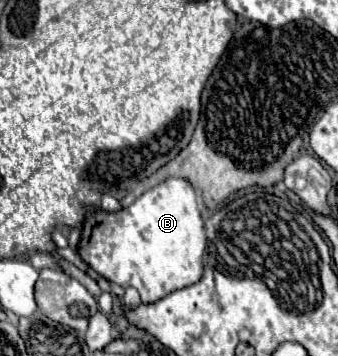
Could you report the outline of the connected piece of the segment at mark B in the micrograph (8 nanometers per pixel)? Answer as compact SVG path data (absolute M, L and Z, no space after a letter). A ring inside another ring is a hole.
M171 177L117 213L103 209L89 213L83 221L77 253L107 281L121 287L135 287L143 303L155 303L203 277L205 245L207 239L195 189L189 181Z

